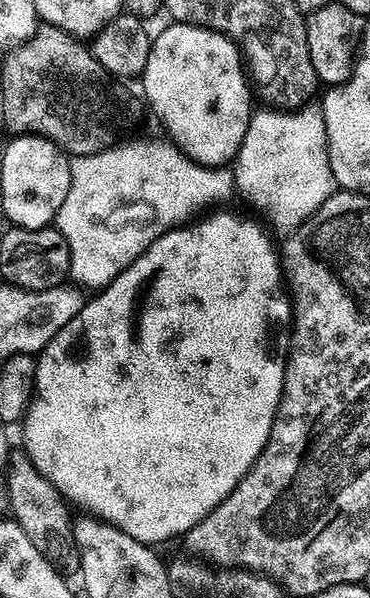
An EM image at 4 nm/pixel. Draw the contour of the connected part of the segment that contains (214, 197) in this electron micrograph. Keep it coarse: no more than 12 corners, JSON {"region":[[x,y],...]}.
{"region":[[168,138],[69,161],[55,227],[100,290],[234,198]]}

